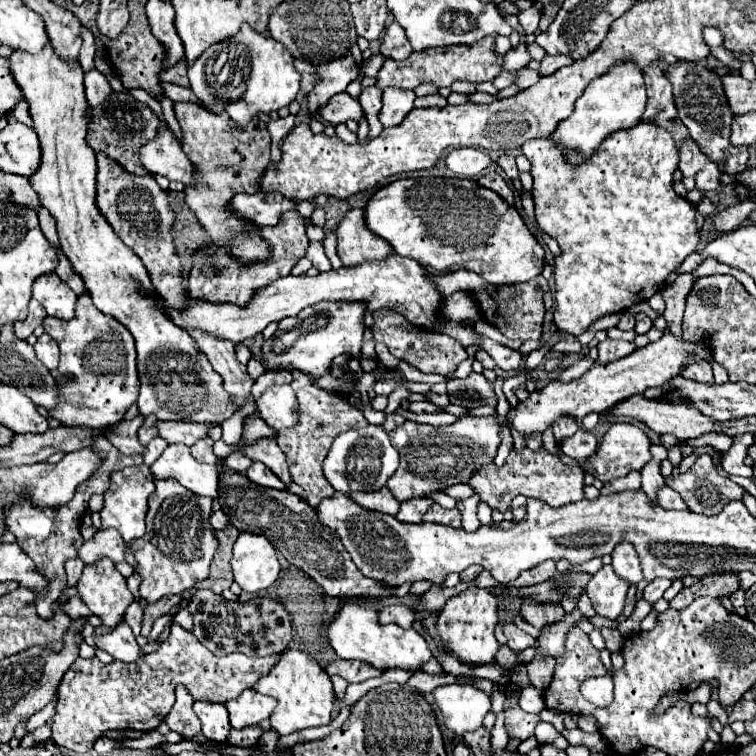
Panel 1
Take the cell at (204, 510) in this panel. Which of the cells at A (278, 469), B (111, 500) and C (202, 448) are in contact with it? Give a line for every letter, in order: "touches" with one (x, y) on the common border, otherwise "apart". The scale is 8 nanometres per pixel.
A: apart
B: touches (146, 513)
C: apart

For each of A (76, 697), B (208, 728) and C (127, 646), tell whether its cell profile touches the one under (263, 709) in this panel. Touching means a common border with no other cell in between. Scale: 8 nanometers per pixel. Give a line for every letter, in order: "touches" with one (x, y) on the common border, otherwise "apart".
A: touches (239, 694)
B: touches (228, 716)
C: apart

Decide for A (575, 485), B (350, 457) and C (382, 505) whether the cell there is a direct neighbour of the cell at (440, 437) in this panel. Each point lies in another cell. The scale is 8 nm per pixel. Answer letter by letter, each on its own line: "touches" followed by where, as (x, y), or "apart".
A: touches (478, 468)
B: touches (398, 458)
C: touches (392, 493)

